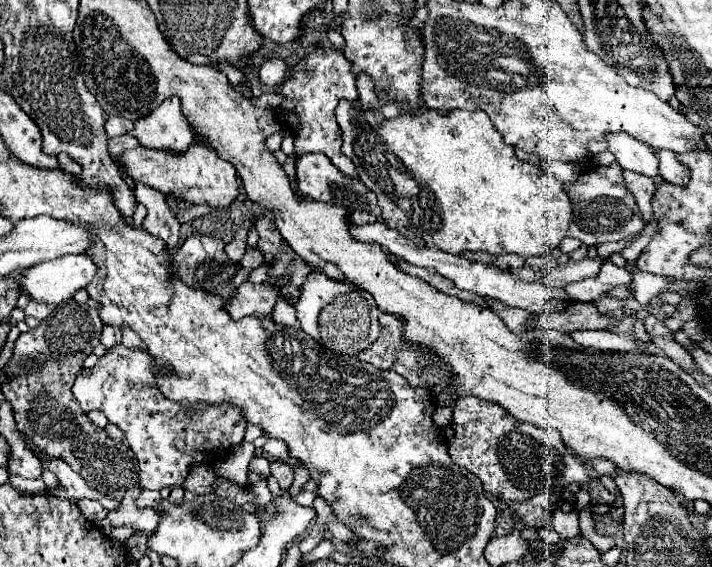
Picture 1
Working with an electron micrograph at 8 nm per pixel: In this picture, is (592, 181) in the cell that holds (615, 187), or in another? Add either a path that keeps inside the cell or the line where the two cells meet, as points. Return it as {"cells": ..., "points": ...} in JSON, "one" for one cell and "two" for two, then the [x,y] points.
{"cells":"one","points":[[613,191]]}

